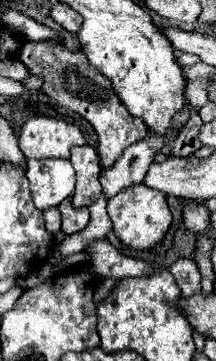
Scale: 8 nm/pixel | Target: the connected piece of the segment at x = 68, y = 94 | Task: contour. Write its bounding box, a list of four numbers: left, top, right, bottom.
[17,40,149,166]

